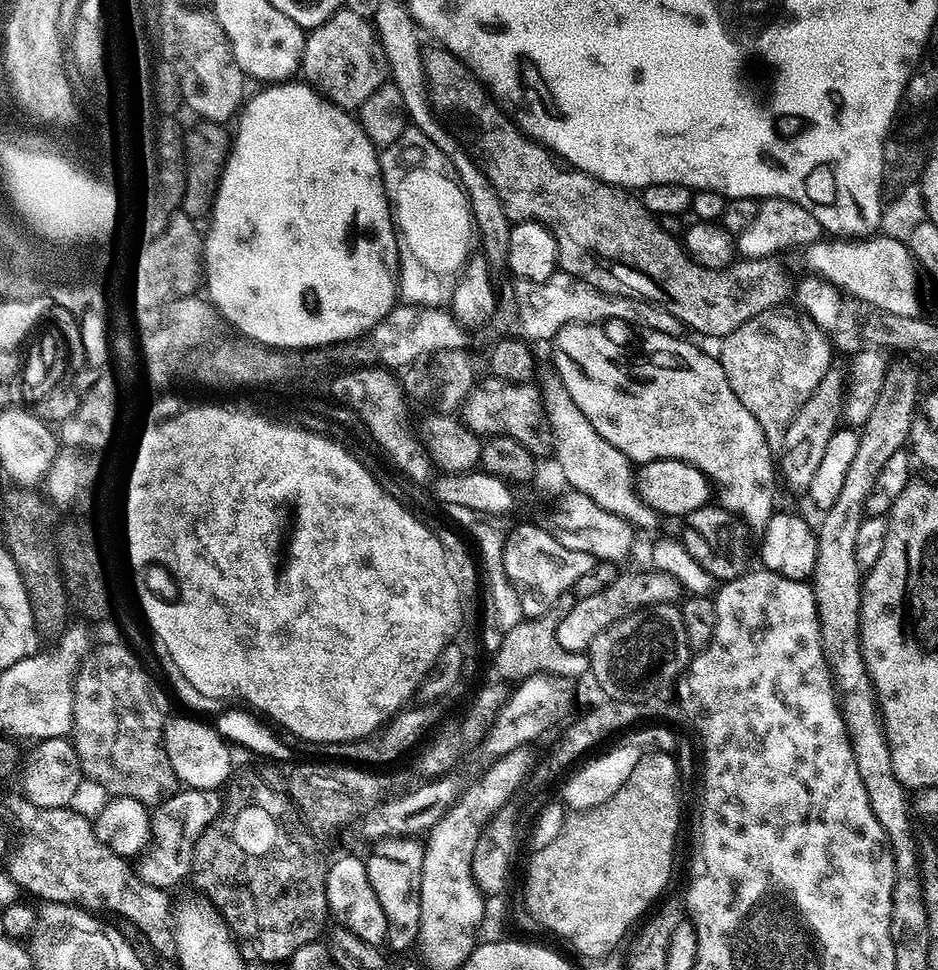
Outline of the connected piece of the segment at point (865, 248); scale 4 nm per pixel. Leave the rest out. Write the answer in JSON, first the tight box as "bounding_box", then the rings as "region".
{"bounding_box":[807,234,920,317],"region":[[[877,234],[869,238],[824,238],[807,249],[808,264],[813,273],[821,278],[832,281],[836,288],[873,304],[873,309],[890,314],[919,317],[920,311],[920,280],[916,277],[918,265],[912,251],[903,239],[895,240],[892,236]]]}

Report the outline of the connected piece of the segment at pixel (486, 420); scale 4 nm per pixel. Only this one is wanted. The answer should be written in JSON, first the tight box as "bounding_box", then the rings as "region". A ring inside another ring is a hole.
{"bounding_box":[462,375,546,454],"region":[[[489,375],[487,379],[481,379],[473,387],[472,393],[465,398],[462,405],[463,424],[481,438],[509,436],[518,442],[522,442],[522,446],[526,446],[526,450],[530,450],[534,454],[539,453],[539,448],[543,446],[544,440],[546,444],[546,417],[542,407],[541,389],[535,383],[511,384],[509,380],[502,380],[499,376],[494,375]]]}

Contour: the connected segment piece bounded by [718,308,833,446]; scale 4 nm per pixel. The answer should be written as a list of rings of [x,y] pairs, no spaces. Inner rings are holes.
[[[771,308],[738,326],[719,341],[718,359],[734,394],[758,418],[768,443],[784,443],[788,423],[822,382],[832,365],[829,333],[819,325],[805,322],[801,328],[780,328],[780,308]]]

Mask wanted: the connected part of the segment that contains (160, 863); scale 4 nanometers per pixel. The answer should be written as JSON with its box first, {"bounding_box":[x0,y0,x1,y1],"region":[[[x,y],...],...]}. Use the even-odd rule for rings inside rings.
{"bounding_box":[138,787,222,890],"region":[[[189,787],[177,790],[173,796],[155,805],[150,812],[152,835],[147,847],[138,856],[138,871],[142,882],[172,890],[184,875],[189,875],[192,872],[192,856],[196,852],[198,838],[219,816],[221,807],[222,796],[219,791]]]}

